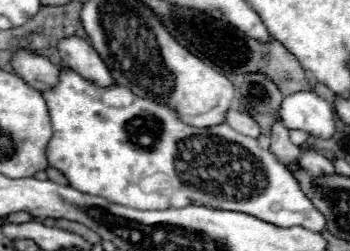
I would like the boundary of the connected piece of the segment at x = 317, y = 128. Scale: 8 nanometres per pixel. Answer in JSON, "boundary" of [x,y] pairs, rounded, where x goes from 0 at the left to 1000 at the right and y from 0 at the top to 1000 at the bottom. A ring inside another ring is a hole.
{"boundary":[[[891,359],[811,382],[794,454],[817,510],[874,518],[909,550],[943,550],[954,534],[954,430]]]}

